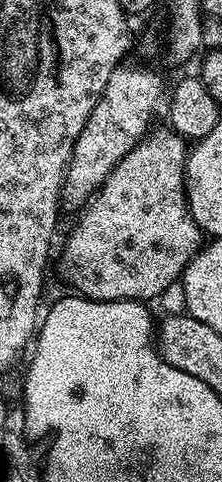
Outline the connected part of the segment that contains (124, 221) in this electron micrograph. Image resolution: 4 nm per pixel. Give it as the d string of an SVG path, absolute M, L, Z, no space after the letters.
M169 128L157 130L151 129L142 141L136 144L136 148L132 148L132 152L128 152L128 156L124 156L114 168L112 168L109 176L102 181L98 188L97 194L86 203L82 214L78 218L78 223L70 230L70 236L66 243L62 246L62 271L61 277L72 278L82 290L86 290L87 297L93 294L93 299L98 302L140 302L145 303L146 298L161 299L163 292L173 282L179 281L184 272L184 268L193 260L194 255L198 253L204 242L203 230L197 226L196 220L193 219L189 210L189 201L186 198L186 158L188 153L187 139L176 131Z

